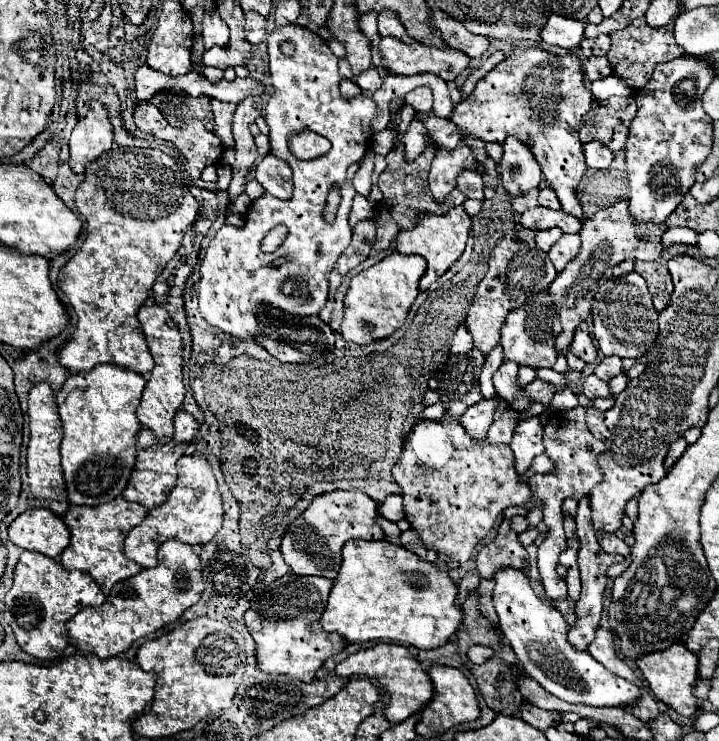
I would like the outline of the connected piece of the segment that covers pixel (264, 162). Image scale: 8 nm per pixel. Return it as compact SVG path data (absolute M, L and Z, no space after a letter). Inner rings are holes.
M265 155L255 167L255 179L263 185L267 193L277 199L289 199L293 195L291 169L273 155Z

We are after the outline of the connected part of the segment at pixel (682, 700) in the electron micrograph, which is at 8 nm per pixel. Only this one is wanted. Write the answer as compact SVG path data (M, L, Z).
M673 643L669 649L661 653L649 653L649 657L637 659L637 667L645 675L649 689L659 701L667 703L673 711L685 717L693 717L697 713L695 685L699 679L699 659L695 653L689 653L689 649L683 643Z

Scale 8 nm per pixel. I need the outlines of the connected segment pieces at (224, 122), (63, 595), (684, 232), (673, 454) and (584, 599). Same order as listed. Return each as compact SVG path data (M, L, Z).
M211 99L211 105L213 105L213 115L215 115L213 133L217 133L217 137L221 137L225 147L233 147L235 141L233 141L233 135L231 135L231 117L233 117L233 111L235 111L237 105L217 101L217 99Z
M21 551L19 563L17 563L15 575L13 575L13 587L9 589L9 593L5 597L5 621L13 629L13 635L15 635L17 643L19 643L19 647L25 653L29 653L29 655L33 655L37 659L43 659L43 661L53 661L67 647L65 623L75 613L79 613L83 607L103 605L103 601L105 601L105 595L101 593L99 585L87 573L67 571L67 569L63 569L59 565L59 561L55 561L51 557L45 557L45 555L35 553L35 551Z
M667 227L661 235L661 243L665 247L675 245L675 243L687 243L687 245L695 245L697 243L697 233L693 229L685 229L685 227Z
M679 437L679 439L669 447L669 453L667 453L667 457L665 457L665 469L671 469L671 467L673 467L673 463L683 455L685 447L687 447L687 441L685 441L683 437Z
M581 499L579 501L579 509L577 509L577 535L579 535L579 541L581 541L581 547L579 547L579 571L581 571L581 597L579 601L575 603L575 625L569 629L567 637L569 637L569 643L577 649L577 651L587 651L589 647L589 641L595 639L595 631L601 627L601 613L603 613L603 601L605 601L605 585L609 581L607 577L607 569L615 563L623 563L625 557L623 555L609 555L605 553L599 543L597 543L597 537L593 533L593 527L591 527L591 513L589 513L589 499Z

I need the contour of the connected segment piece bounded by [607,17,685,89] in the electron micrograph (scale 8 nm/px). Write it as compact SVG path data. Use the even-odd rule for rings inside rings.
M633 19L625 29L621 31L613 31L611 33L611 49L607 53L609 63L613 65L615 75L623 77L629 87L633 89L643 89L649 81L649 77L653 75L653 69L657 67L657 63L667 63L675 57L685 55L685 51L673 41L673 21L661 29L653 29L645 23L645 19Z

